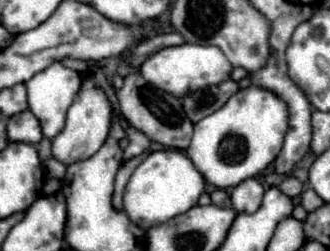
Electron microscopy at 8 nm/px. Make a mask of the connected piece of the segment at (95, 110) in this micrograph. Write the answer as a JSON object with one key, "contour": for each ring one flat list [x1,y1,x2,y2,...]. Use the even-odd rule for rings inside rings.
{"contour":[[85,79,79,93,77,93,77,99,73,101,73,105,67,111,65,129,53,139,53,157,65,165,71,165,71,163,77,163,77,161,83,161,83,159,95,155,107,139,109,127,111,127,111,103,109,103,109,99,103,93,103,89,95,87,93,79]]}

